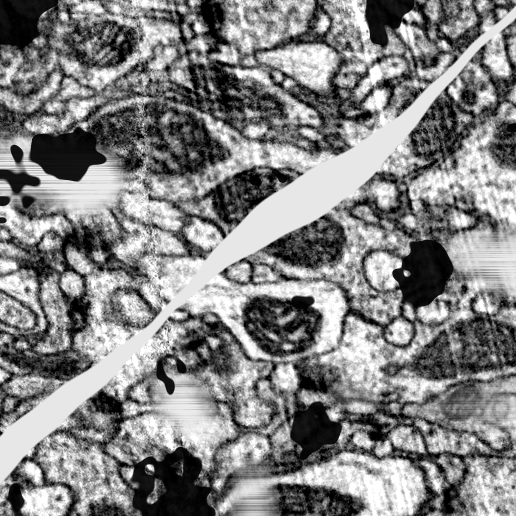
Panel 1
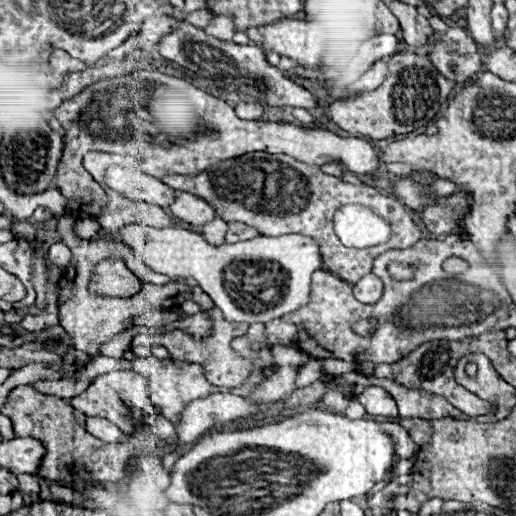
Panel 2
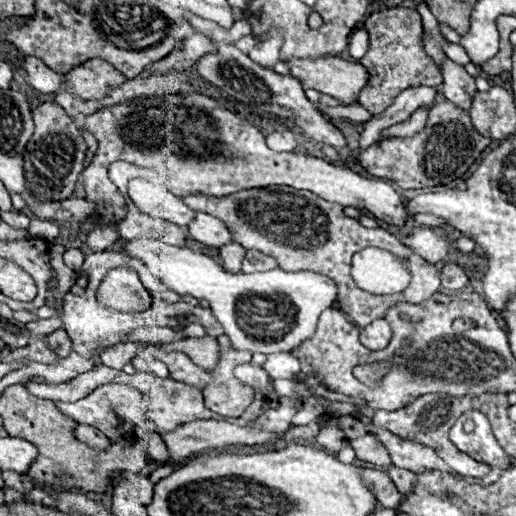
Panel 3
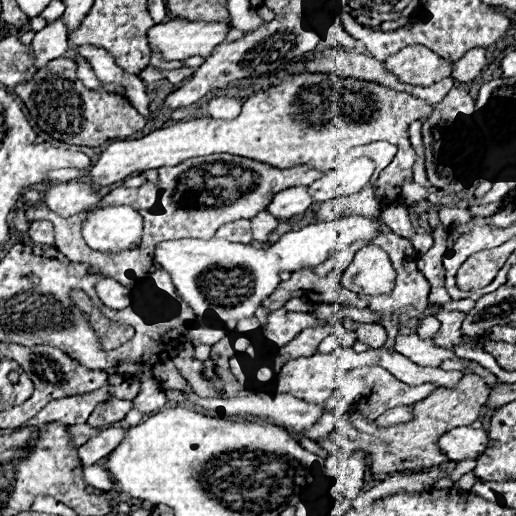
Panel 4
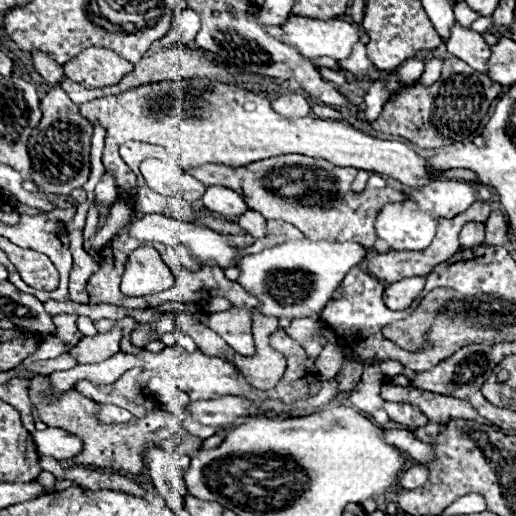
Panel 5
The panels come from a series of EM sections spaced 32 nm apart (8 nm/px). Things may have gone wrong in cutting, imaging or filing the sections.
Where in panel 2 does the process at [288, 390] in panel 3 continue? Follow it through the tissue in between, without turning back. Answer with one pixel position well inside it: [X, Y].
[284, 355]

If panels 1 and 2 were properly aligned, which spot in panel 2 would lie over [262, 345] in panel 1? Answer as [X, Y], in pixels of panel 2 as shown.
[236, 306]

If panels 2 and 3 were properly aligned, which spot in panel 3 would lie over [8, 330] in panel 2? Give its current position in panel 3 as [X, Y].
[14, 328]

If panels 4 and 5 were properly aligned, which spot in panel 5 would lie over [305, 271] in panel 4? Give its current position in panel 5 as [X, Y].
[210, 271]

